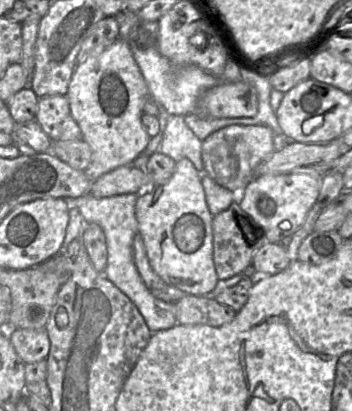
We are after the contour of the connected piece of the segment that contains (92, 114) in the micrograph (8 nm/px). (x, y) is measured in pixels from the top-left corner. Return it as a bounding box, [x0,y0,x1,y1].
[66,37,150,181]

